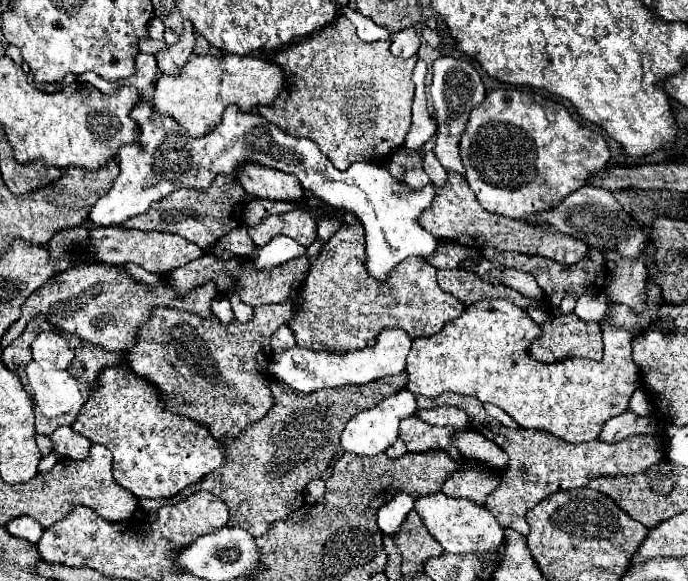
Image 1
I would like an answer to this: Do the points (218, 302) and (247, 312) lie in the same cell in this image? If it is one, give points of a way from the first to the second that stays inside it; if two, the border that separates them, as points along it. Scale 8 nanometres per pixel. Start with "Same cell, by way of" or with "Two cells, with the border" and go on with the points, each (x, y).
Two cells, with the border (226, 294), (227, 299), (229, 299), (229, 303), (231, 304), (231, 309), (233, 310), (235, 320)

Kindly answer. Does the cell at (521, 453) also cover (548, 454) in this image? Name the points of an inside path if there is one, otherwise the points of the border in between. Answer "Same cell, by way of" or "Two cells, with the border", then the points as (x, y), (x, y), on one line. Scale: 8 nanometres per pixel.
Same cell, by way of (545, 458)

